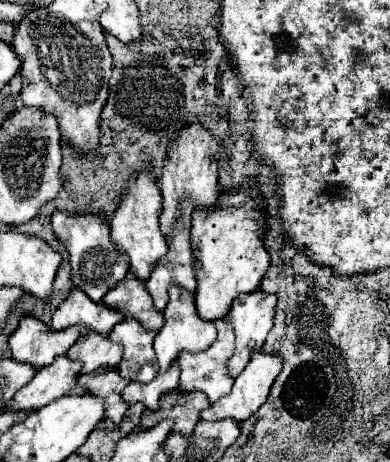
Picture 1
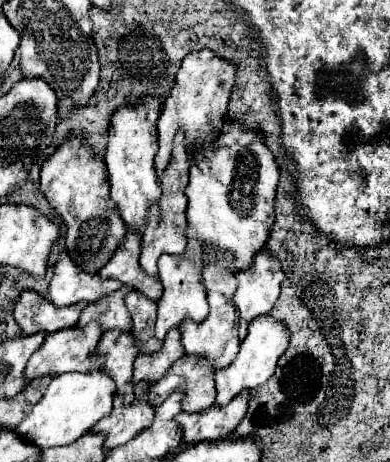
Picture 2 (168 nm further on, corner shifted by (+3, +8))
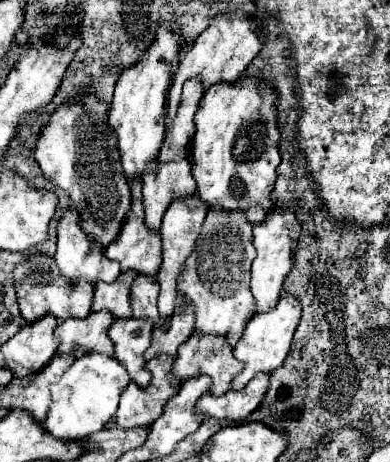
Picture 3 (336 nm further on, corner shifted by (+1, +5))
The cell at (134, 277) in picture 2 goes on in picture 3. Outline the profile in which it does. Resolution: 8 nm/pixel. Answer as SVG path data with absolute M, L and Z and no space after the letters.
M137 179L137 183L133 183L131 187L131 209L125 215L125 221L121 225L121 231L117 235L117 239L113 243L109 243L109 247L105 249L105 255L109 259L115 259L121 263L123 271L135 269L137 273L149 275L149 277L157 277L159 265L161 265L161 235L157 231L157 235L153 235L153 231L149 231L149 227L145 227L145 215L143 215L143 201L141 201L141 179Z

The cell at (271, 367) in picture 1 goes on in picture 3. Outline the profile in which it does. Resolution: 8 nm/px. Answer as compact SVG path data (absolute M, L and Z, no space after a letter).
M293 295L281 297L275 309L271 309L271 311L267 311L267 313L255 313L255 315L249 319L249 323L247 323L247 327L245 327L241 339L237 341L237 347L235 347L235 357L237 357L239 361L243 361L245 367L243 367L243 371L233 379L233 383L231 383L233 389L237 389L237 391L243 389L259 371L263 371L263 373L273 373L273 371L285 361L285 357L287 357L287 353L289 353L289 347L291 347L293 333L295 333L295 329L297 329L297 325L299 325L299 319L301 319L301 303L299 303L299 299L293 297Z

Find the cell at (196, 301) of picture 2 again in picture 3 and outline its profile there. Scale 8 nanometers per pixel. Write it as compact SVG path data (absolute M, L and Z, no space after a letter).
M193 193L193 199L175 199L169 205L169 211L165 211L165 215L163 215L163 225L161 225L163 263L161 263L161 271L157 273L157 281L161 285L161 291L159 291L159 315L161 317L173 315L175 295L177 295L177 277L179 277L179 271L181 271L185 259L191 255L191 251L195 247L197 235L205 221L205 213L207 213L207 207L201 203L201 197L197 193Z

